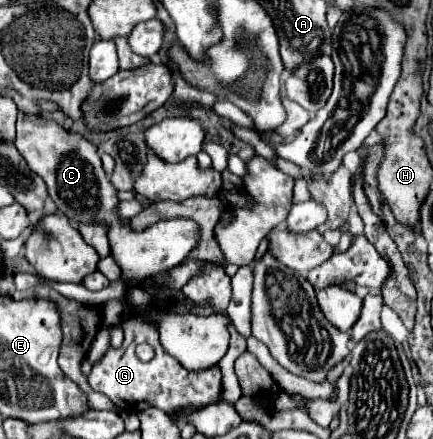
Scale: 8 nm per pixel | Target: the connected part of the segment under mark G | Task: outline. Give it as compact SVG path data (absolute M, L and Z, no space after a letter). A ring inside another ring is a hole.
M132 317L122 321L122 327L124 327L124 343L120 347L108 347L108 351L102 355L102 359L94 363L87 377L94 391L106 395L122 411L130 410L134 402L136 414L156 405L168 415L176 415L178 411L190 405L208 405L218 401L220 381L222 381L218 365L200 371L188 371L186 367L182 367L182 363L178 363L172 355L164 351L156 323ZM140 343L152 345L152 349L156 351L152 361L144 363L136 357L136 347Z

